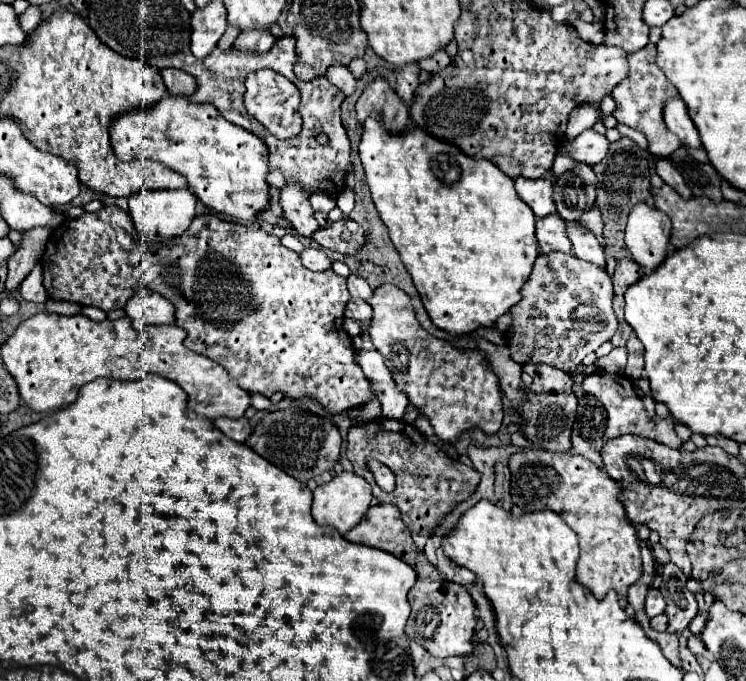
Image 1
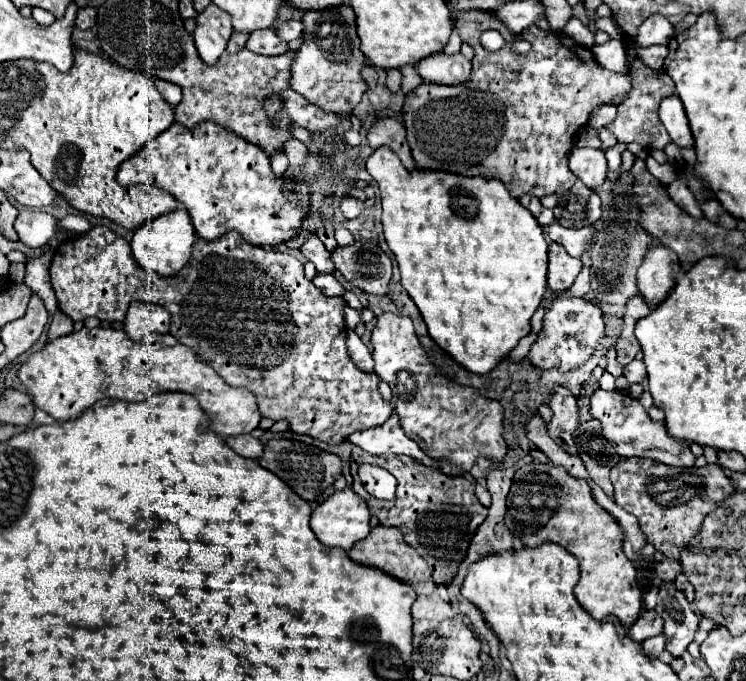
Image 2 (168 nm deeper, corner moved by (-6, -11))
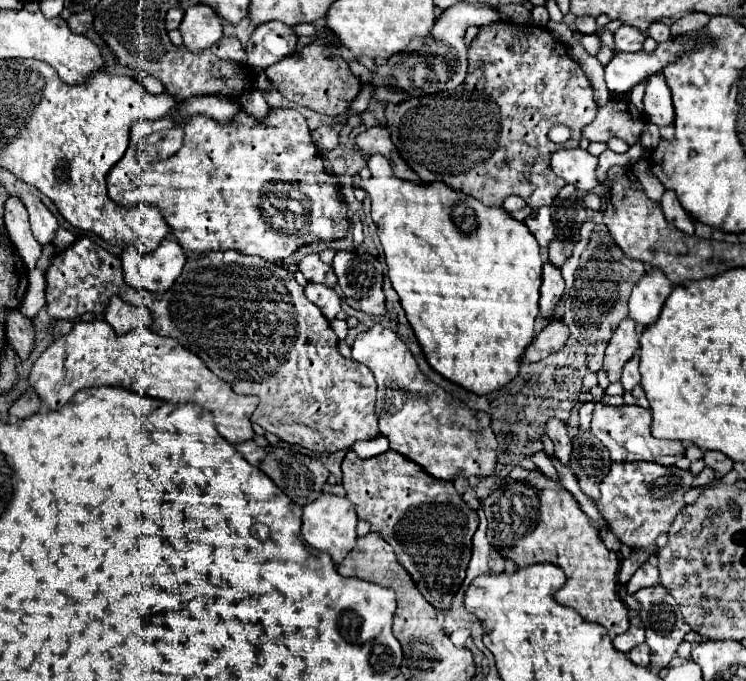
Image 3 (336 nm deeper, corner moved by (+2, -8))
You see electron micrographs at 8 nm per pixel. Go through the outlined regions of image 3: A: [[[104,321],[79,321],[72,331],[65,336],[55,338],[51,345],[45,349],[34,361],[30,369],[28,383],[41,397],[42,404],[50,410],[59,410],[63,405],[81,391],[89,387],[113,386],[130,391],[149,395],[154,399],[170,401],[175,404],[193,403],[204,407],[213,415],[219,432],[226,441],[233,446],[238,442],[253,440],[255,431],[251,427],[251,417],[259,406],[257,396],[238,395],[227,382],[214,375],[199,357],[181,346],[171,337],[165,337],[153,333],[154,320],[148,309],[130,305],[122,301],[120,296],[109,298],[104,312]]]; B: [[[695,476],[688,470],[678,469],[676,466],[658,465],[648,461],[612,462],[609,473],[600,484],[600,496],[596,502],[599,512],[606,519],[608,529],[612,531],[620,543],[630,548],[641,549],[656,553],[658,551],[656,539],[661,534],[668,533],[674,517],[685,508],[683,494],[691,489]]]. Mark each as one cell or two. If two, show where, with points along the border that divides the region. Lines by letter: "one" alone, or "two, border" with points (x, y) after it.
A: two, border (106, 320), (117, 334), (122, 334), (138, 327), (150, 328)
B: one

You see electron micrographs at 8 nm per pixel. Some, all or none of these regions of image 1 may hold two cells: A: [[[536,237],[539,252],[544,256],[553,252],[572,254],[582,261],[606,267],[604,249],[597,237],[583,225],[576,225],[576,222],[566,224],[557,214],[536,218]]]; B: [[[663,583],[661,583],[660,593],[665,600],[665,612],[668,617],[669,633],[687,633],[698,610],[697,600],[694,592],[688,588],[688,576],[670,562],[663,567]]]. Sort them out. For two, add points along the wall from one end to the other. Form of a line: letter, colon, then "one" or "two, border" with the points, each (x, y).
A: two, border (566, 224), (563, 230), (571, 245), (572, 253)
B: one

